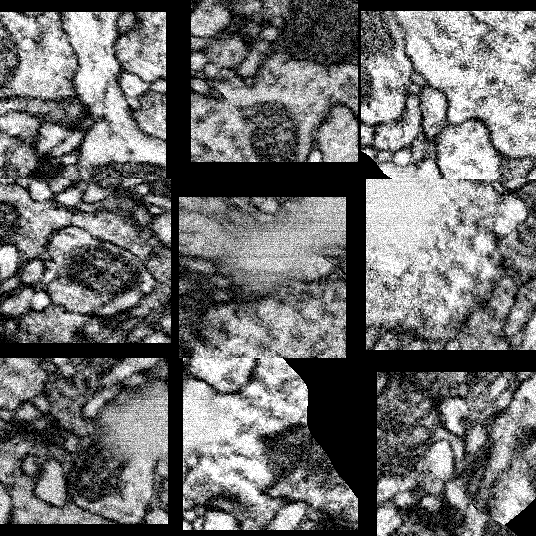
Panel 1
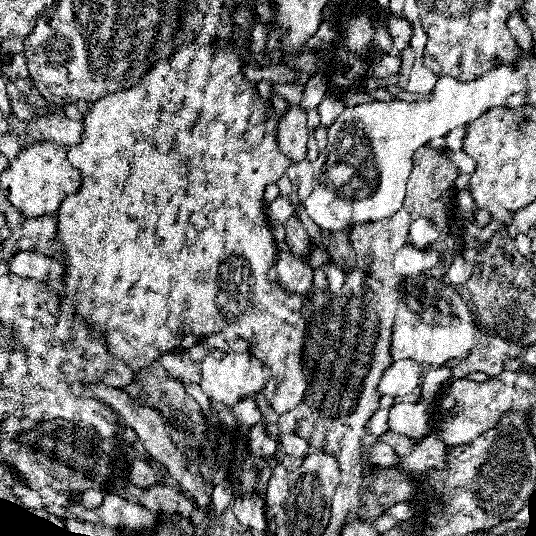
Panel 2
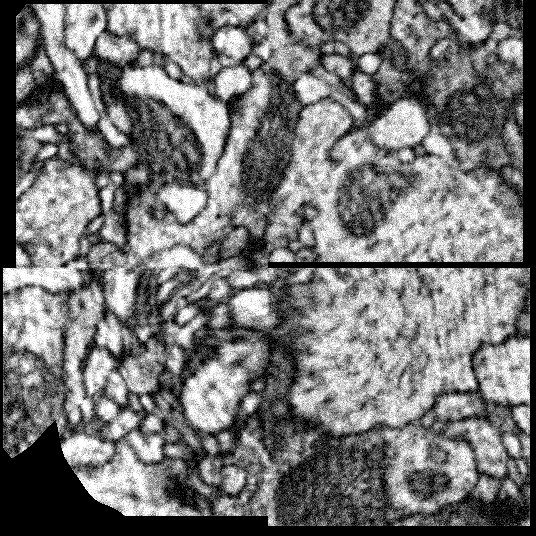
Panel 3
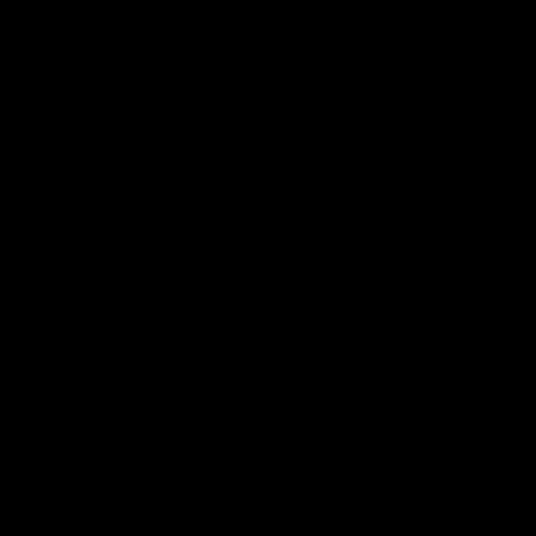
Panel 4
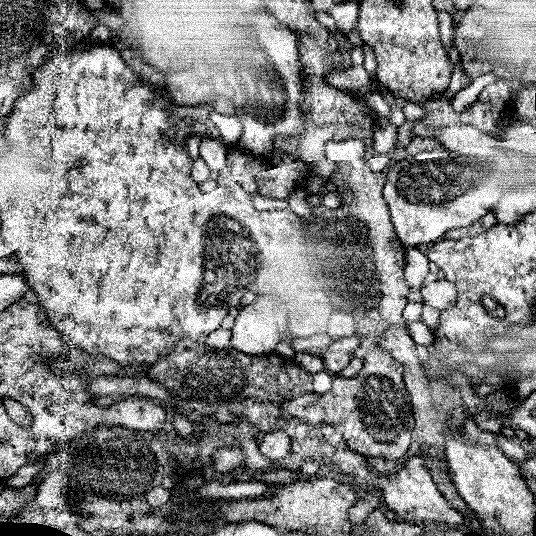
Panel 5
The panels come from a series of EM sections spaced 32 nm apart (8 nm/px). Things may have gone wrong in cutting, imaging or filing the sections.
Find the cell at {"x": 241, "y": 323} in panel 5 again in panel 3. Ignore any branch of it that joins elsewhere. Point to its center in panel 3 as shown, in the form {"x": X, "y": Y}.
{"x": 393, "y": 125}

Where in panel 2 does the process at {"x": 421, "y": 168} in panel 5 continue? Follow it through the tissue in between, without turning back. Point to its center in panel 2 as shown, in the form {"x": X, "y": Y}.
{"x": 434, "y": 327}

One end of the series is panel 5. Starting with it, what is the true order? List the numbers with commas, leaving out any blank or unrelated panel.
5, 3, 1, 2

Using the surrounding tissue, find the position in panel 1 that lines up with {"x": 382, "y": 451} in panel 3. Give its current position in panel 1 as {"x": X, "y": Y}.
{"x": 381, "y": 38}

